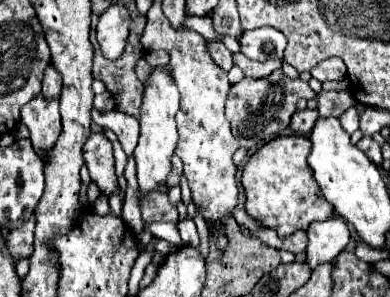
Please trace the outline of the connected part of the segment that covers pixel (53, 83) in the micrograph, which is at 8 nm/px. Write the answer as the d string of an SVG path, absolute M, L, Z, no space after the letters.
M49 64L45 68L45 76L43 76L43 96L59 96L61 94L61 74L55 70L53 64Z

